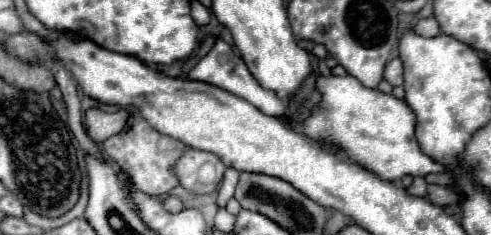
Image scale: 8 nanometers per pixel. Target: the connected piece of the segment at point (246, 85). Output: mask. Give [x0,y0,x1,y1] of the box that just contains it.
[186,40,286,118]

